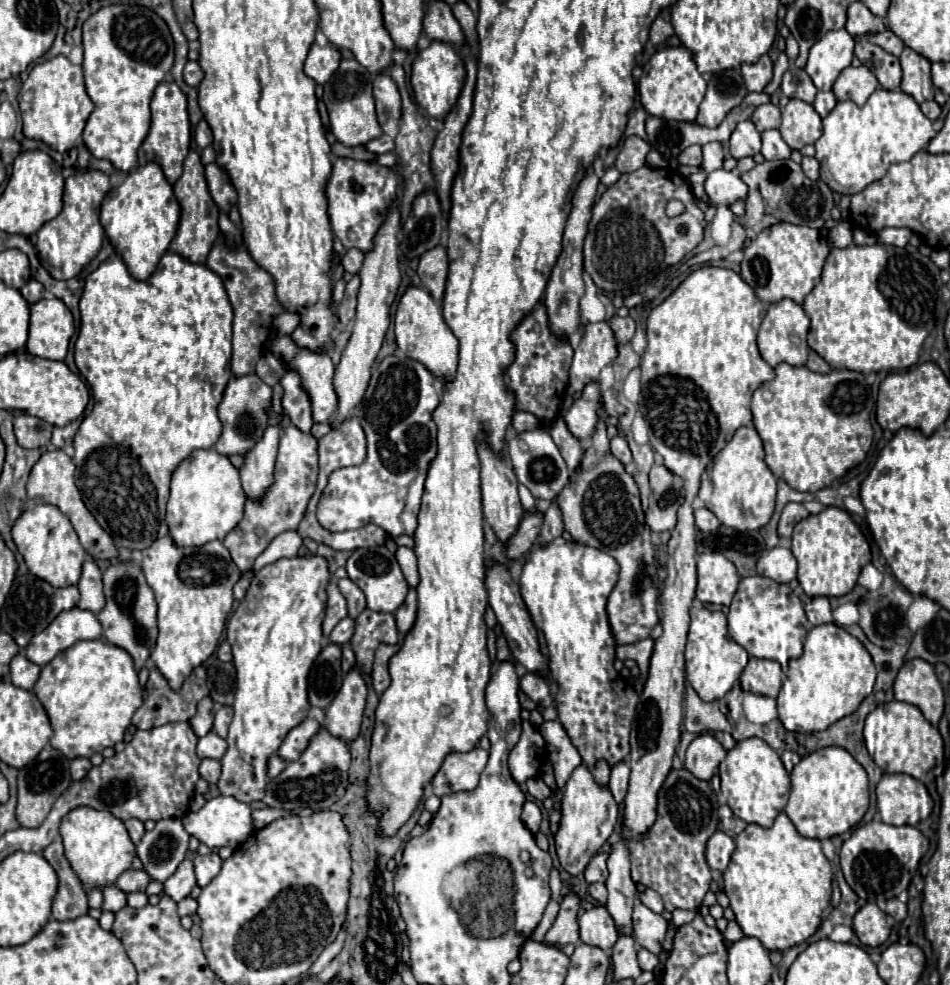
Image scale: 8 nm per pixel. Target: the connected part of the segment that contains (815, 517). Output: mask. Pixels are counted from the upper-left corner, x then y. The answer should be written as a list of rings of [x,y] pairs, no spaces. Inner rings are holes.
[[[828,506],[818,514],[810,514],[800,520],[792,534],[792,554],[800,562],[798,582],[804,592],[814,596],[844,596],[848,594],[860,576],[860,570],[870,562],[870,544],[852,516],[842,510]]]

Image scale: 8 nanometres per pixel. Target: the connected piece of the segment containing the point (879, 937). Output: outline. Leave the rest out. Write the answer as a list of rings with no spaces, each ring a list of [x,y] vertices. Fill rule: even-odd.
[[[872,902],[864,904],[854,914],[852,928],[864,946],[882,946],[890,934],[886,914]]]

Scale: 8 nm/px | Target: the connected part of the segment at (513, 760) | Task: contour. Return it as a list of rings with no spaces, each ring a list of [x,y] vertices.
[[[524,720],[522,722],[522,736],[508,756],[508,768],[510,768],[512,778],[518,784],[522,784],[528,778],[538,776],[544,760],[546,760],[544,738],[538,732],[538,728],[534,728],[528,720]]]

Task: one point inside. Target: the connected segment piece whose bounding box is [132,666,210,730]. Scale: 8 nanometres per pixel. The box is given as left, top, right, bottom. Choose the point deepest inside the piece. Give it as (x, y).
(161, 705)

